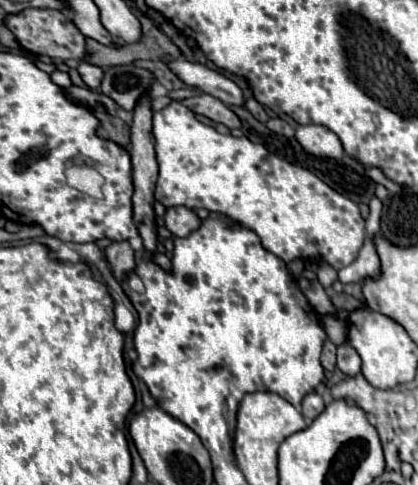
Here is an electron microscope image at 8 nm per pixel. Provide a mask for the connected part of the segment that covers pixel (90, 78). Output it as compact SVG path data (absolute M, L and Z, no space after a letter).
M81 62L77 70L79 70L83 82L89 88L99 88L99 84L103 80L103 72L105 72L101 66L95 66L95 64L89 64L89 62Z

